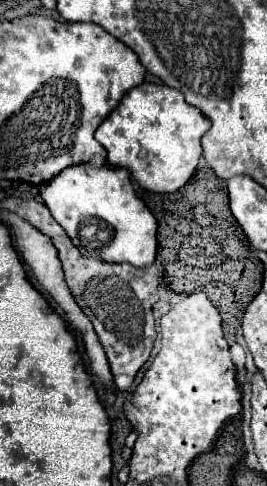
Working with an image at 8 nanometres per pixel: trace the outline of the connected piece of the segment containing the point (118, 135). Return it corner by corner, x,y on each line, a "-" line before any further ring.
143,82
123,96
117,108
103,120
95,140
107,150
107,164
127,168
141,188
149,192
177,192
193,176
201,156
201,136
211,128
211,120
199,108
183,100
183,92

